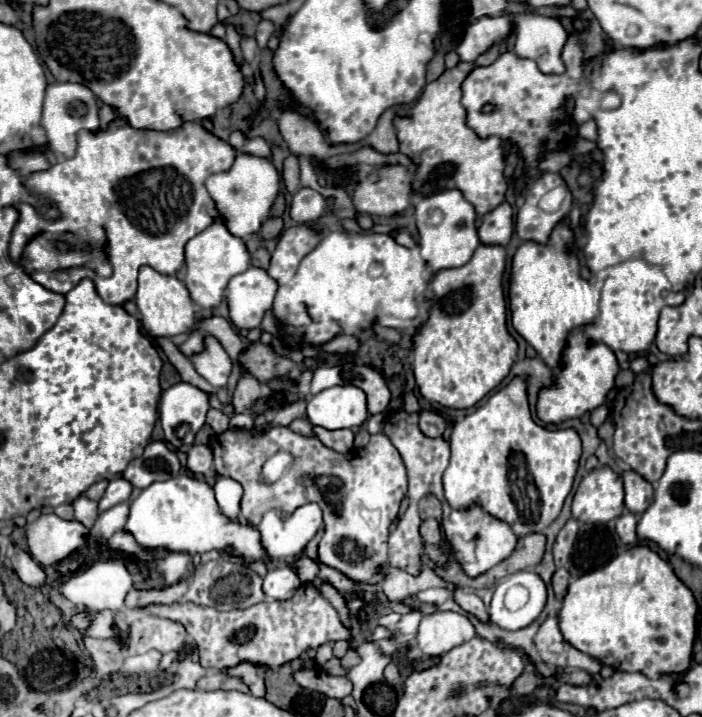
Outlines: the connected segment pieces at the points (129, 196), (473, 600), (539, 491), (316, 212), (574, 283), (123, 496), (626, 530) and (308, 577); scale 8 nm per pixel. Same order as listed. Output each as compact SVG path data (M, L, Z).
M118 116L106 130L80 130L76 156L72 160L62 160L48 170L32 172L24 180L24 186L40 202L48 202L68 214L68 200L58 202L58 196L68 196L68 180L84 182L92 190L98 188L96 194L106 202L106 252L114 266L114 274L110 278L100 278L96 272L88 272L88 268L68 268L68 278L64 280L56 280L58 272L30 272L30 276L48 290L60 294L68 294L80 280L90 278L104 302L124 306L136 296L140 266L150 266L168 276L178 274L186 266L186 242L206 230L220 216L204 182L210 174L230 170L234 158L234 146L220 140L194 120L184 120L170 132L158 132L132 128L126 118Z
M454 588L454 590L452 590L452 598L454 598L454 602L458 602L466 612L476 614L476 618L480 618L480 620L488 620L488 612L486 612L480 596L476 596L472 590Z
M514 378L508 386L492 394L492 398L488 398L472 414L456 422L450 434L450 448L450 464L444 470L444 494L448 504L454 510L480 506L486 514L506 522L516 536L544 532L544 528L548 528L558 518L564 500L572 490L582 452L576 430L570 428L552 432L532 420L524 378Z
M302 188L294 194L290 216L298 224L306 224L306 222L318 220L324 214L324 208L326 208L326 202L318 192L310 188Z
M560 222L548 244L532 244L532 242L524 242L512 260L512 278L510 278L510 310L512 310L512 326L516 328L516 332L530 344L536 348L536 352L540 352L540 358L546 364L556 364L556 356L560 356L560 344L564 344L564 336L568 336L568 332L572 328L590 324L596 320L596 304L600 300L600 288L596 284L590 284L586 280L580 278L578 272L578 260L572 256L564 256L566 246L570 246L574 240L572 230L566 226L566 222Z
M124 478L110 480L104 496L98 502L98 512L104 512L104 510L108 510L120 502L126 502L130 498L130 494L132 494L132 486Z
M624 512L624 516L616 520L616 532L624 544L634 546L636 544L636 516L630 512Z
M304 556L304 560L300 560L300 564L296 564L296 570L298 570L298 576L304 584L312 582L318 576L318 566L308 556Z

